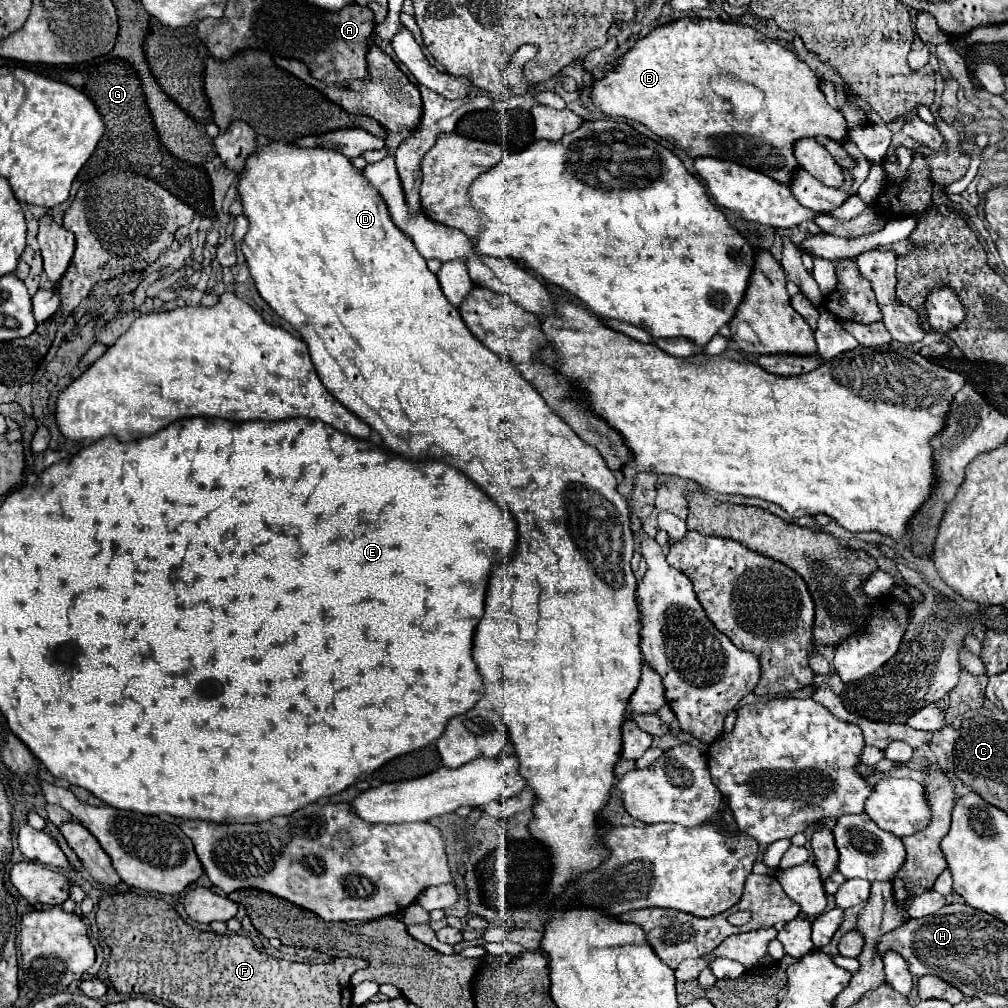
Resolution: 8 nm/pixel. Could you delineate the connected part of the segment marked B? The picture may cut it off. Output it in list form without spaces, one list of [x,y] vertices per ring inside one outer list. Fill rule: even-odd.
[[[681,18],[677,22],[671,22],[671,24],[665,24],[665,26],[659,26],[655,28],[649,36],[645,36],[643,40],[639,40],[635,44],[635,48],[631,48],[625,56],[623,56],[623,62],[613,70],[613,72],[607,72],[605,78],[597,80],[593,84],[593,102],[597,108],[601,108],[607,116],[613,116],[613,118],[631,118],[631,120],[637,120],[641,124],[645,124],[651,132],[655,132],[657,136],[665,138],[667,142],[671,142],[673,146],[681,146],[689,156],[693,158],[699,158],[699,156],[713,156],[713,158],[721,158],[721,160],[731,160],[731,162],[737,162],[741,166],[747,166],[747,168],[755,168],[763,174],[767,174],[769,178],[777,180],[779,184],[783,186],[789,186],[791,184],[791,178],[793,178],[793,172],[799,168],[795,156],[793,156],[793,146],[797,140],[801,138],[815,138],[815,136],[827,136],[835,142],[843,142],[845,140],[845,118],[839,110],[831,108],[825,100],[825,94],[821,92],[819,88],[819,78],[811,72],[811,68],[801,62],[793,52],[789,52],[787,48],[783,48],[781,44],[765,38],[761,32],[749,28],[749,26],[741,26],[741,24],[735,24],[735,22],[719,22],[719,20],[691,20],[691,18]]]

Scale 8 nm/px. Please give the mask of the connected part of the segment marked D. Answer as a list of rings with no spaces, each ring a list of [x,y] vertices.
[[[267,144],[247,158],[247,168],[241,174],[239,182],[239,196],[245,208],[245,216],[249,218],[249,232],[241,242],[241,250],[247,258],[247,266],[257,284],[257,290],[263,296],[263,300],[281,318],[285,318],[307,342],[311,360],[325,388],[343,406],[347,406],[353,414],[357,414],[373,430],[377,430],[389,450],[411,460],[427,460],[433,456],[437,460],[451,464],[469,480],[473,480],[491,500],[495,500],[503,512],[511,512],[517,522],[519,538],[515,556],[505,560],[501,566],[493,566],[489,576],[485,616],[475,630],[473,660],[483,676],[487,700],[493,704],[493,708],[499,712],[499,716],[505,720],[509,728],[509,736],[515,744],[515,752],[521,762],[519,772],[525,776],[527,786],[537,796],[537,804],[533,808],[535,820],[531,822],[531,834],[551,854],[553,876],[549,890],[555,892],[559,884],[567,884],[567,880],[571,880],[571,872],[595,868],[595,864],[603,860],[603,848],[599,848],[601,840],[597,838],[595,818],[597,812],[607,804],[609,790],[615,782],[613,766],[621,758],[621,724],[625,718],[627,700],[635,690],[635,684],[639,682],[643,668],[643,656],[639,652],[639,610],[635,604],[637,580],[629,564],[633,558],[629,506],[625,498],[619,496],[617,480],[613,472],[607,468],[605,460],[599,456],[599,452],[589,448],[583,440],[579,440],[579,436],[545,404],[545,400],[539,396],[533,384],[527,382],[509,360],[503,360],[499,354],[493,354],[479,340],[475,340],[475,336],[463,324],[463,318],[459,316],[457,308],[445,298],[437,276],[427,270],[427,262],[413,246],[413,240],[391,222],[383,198],[371,188],[371,184],[363,180],[363,174],[357,168],[353,168],[353,164],[345,156],[339,156],[339,152],[327,152],[327,148],[303,150],[293,144]]]

